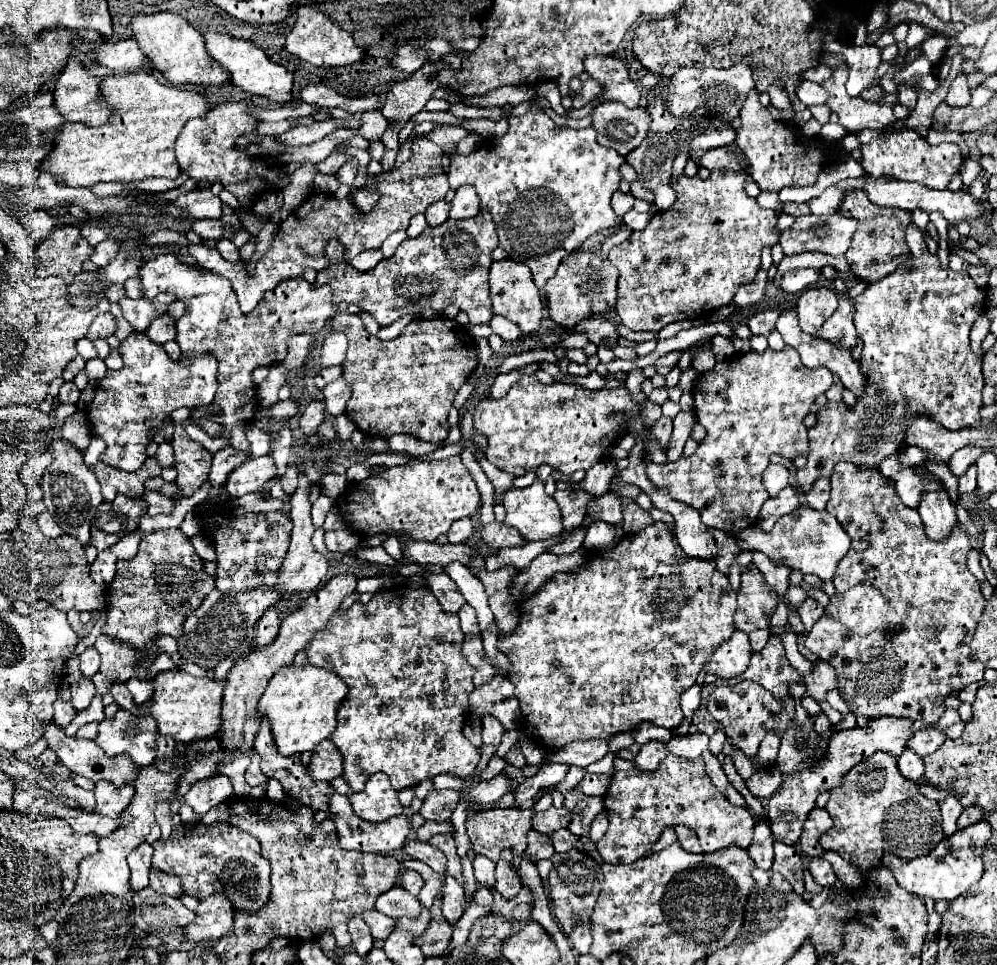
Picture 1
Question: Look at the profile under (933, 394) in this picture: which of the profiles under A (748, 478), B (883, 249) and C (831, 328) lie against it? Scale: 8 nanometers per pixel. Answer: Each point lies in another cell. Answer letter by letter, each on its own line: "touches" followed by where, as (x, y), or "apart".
A: touches (807, 442)
B: touches (899, 265)
C: touches (853, 318)

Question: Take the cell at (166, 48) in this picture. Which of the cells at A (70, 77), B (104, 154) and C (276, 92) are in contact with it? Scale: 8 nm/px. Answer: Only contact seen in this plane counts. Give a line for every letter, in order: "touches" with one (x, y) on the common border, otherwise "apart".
A: apart
B: touches (171, 83)
C: touches (215, 59)

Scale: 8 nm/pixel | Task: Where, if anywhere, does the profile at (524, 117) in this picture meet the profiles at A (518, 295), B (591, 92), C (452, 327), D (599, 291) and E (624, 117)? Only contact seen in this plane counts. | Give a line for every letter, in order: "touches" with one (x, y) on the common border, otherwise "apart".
A: touches (529, 270)
B: apart
C: apart
D: touches (557, 267)
E: touches (606, 146)

